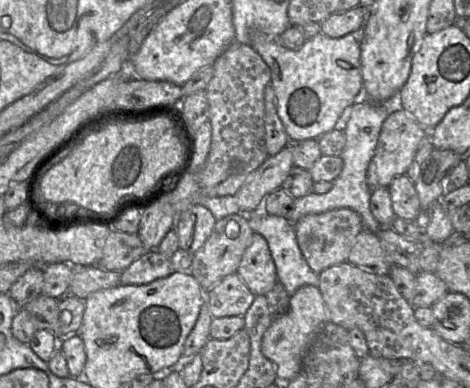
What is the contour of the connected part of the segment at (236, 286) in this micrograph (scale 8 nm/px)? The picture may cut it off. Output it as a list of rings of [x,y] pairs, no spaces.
[[[237,272],[225,276],[205,292],[213,318],[244,316],[256,296]]]

